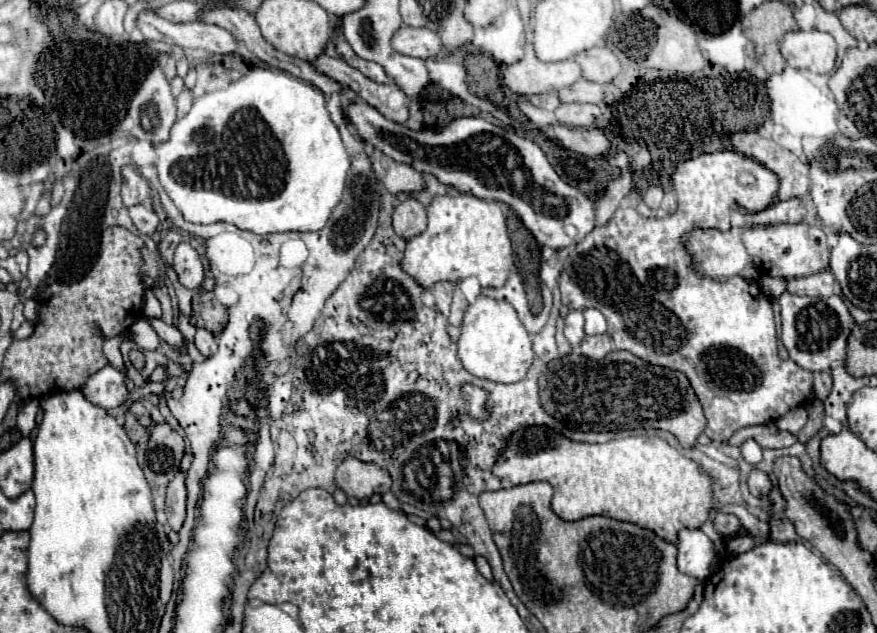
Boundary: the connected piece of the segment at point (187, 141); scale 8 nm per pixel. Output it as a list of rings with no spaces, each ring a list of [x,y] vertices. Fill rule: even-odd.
[[[253,68],[249,74],[231,82],[229,86],[225,86],[221,90],[215,90],[215,92],[207,92],[207,94],[195,98],[189,114],[179,118],[173,124],[169,140],[157,144],[155,152],[157,152],[155,168],[157,168],[157,174],[159,174],[159,182],[165,188],[165,192],[169,194],[169,198],[173,200],[173,204],[181,210],[185,220],[195,222],[195,224],[227,222],[227,224],[233,224],[241,230],[251,230],[255,234],[275,234],[275,232],[293,232],[293,230],[297,230],[297,232],[321,230],[327,224],[333,208],[339,204],[339,200],[343,196],[345,178],[347,178],[347,172],[351,168],[351,160],[349,160],[349,154],[347,154],[347,150],[341,142],[339,130],[331,122],[329,112],[325,108],[323,92],[313,88],[305,80],[297,80],[295,76],[289,76],[289,72],[267,70],[267,68]]]

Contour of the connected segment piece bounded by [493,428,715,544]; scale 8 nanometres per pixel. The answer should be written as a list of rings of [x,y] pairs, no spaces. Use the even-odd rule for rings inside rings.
[[[525,428],[525,432],[517,432],[517,436],[509,440],[507,450],[501,454],[501,460],[497,460],[497,468],[493,468],[493,472],[511,484],[549,482],[555,488],[551,504],[561,520],[571,522],[589,516],[607,516],[647,528],[671,544],[677,544],[677,534],[683,526],[701,528],[709,518],[709,512],[715,510],[713,478],[695,460],[685,458],[665,440],[649,434],[611,440],[605,444],[581,444],[565,440],[565,436],[557,436],[549,428]]]

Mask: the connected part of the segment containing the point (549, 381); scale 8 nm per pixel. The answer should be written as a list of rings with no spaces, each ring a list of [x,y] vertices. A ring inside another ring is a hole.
[[[571,352],[567,356],[551,360],[539,378],[539,400],[549,416],[561,420],[571,430],[619,432],[619,430],[635,430],[641,424],[643,428],[667,430],[681,442],[683,448],[691,448],[695,446],[701,428],[705,428],[705,416],[701,404],[687,376],[677,370],[651,366],[641,358],[633,356],[631,352],[611,352],[603,360],[589,360],[583,354]]]

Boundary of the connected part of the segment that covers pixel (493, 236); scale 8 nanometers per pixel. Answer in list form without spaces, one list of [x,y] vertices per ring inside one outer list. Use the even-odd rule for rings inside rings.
[[[471,194],[437,196],[427,206],[427,230],[407,242],[401,266],[421,286],[433,286],[441,280],[465,280],[475,276],[481,286],[501,286],[507,276],[517,272],[513,261],[507,220],[495,200],[483,200]]]

